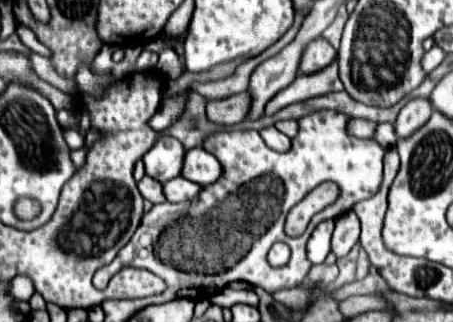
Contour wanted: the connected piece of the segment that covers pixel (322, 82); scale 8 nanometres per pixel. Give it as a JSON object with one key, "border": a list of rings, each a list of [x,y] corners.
{"border":[[[332,63],[328,69],[322,69],[320,73],[298,75],[296,81],[292,81],[292,85],[282,89],[276,97],[272,97],[272,101],[268,101],[264,115],[272,115],[292,103],[308,101],[312,97],[320,97],[324,93],[342,91],[342,89],[344,89],[344,85],[338,79],[338,65]]]}

